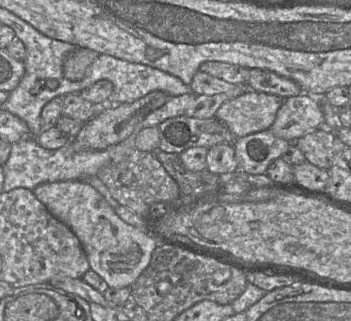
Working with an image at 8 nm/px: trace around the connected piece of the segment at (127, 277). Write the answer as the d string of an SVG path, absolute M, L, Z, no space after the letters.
M86 181L42 183L32 192L53 217L73 231L87 256L90 269L104 279L110 288L130 287L150 264L158 242L144 230L123 221L105 198Z

